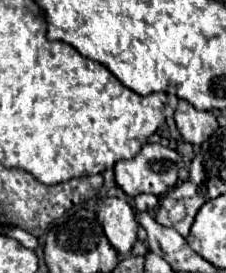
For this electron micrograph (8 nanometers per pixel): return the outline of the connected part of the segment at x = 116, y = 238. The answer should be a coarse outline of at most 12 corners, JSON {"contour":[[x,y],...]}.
{"contour":[[105,198],[99,222],[119,254],[137,242],[131,204]]}

